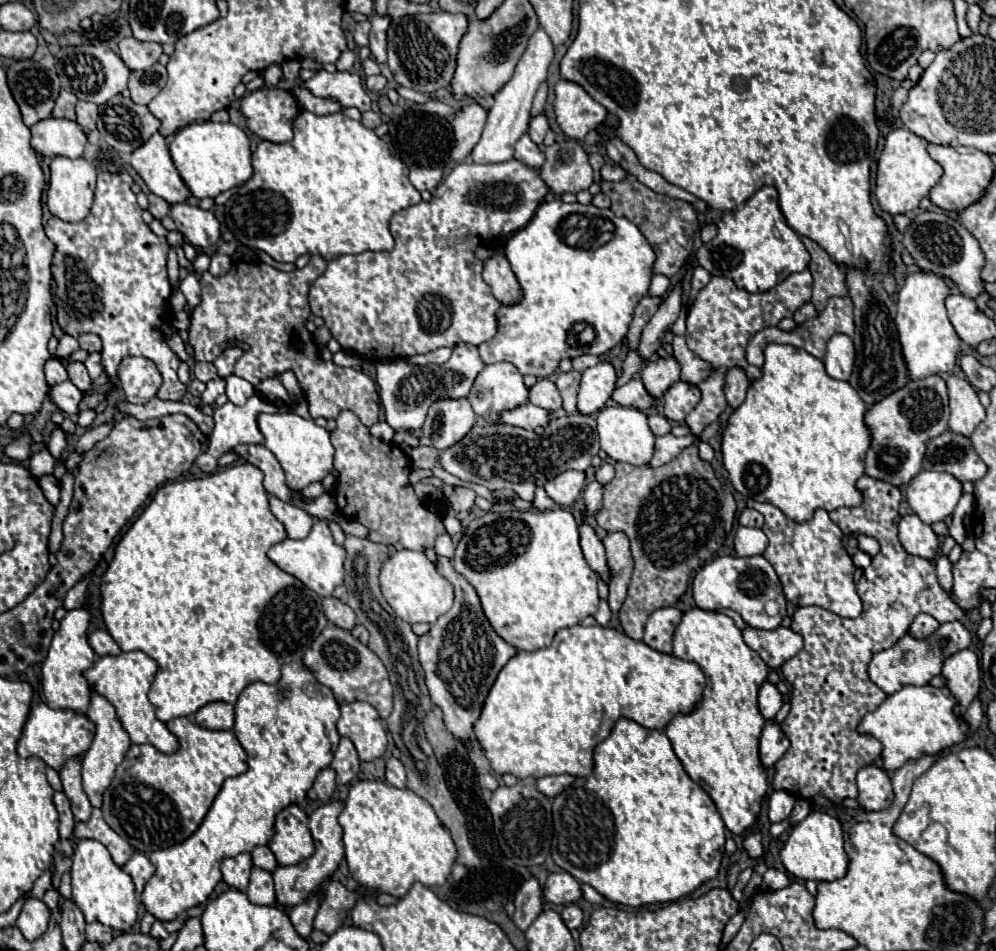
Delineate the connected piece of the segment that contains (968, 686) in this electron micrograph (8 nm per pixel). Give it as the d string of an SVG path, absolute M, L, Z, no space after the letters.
M962 649L950 655L950 659L946 659L946 663L942 665L940 675L946 679L946 687L956 697L954 713L962 719L980 689L980 667L976 653L970 649Z

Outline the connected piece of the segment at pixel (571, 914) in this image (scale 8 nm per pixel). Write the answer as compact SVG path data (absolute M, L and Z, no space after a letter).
M572 903L572 905L566 905L566 907L562 909L560 917L562 917L562 921L566 923L568 929L578 929L578 927L582 925L582 911L580 911L580 907L574 905L574 903Z

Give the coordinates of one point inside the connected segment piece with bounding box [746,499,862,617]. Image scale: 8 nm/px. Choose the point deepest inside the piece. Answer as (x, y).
(814, 568)

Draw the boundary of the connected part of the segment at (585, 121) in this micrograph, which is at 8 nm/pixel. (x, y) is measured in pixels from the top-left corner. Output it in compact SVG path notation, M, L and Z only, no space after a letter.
M558 81L554 87L554 113L560 129L582 141L588 131L596 129L608 111L596 103L580 85L572 81Z

